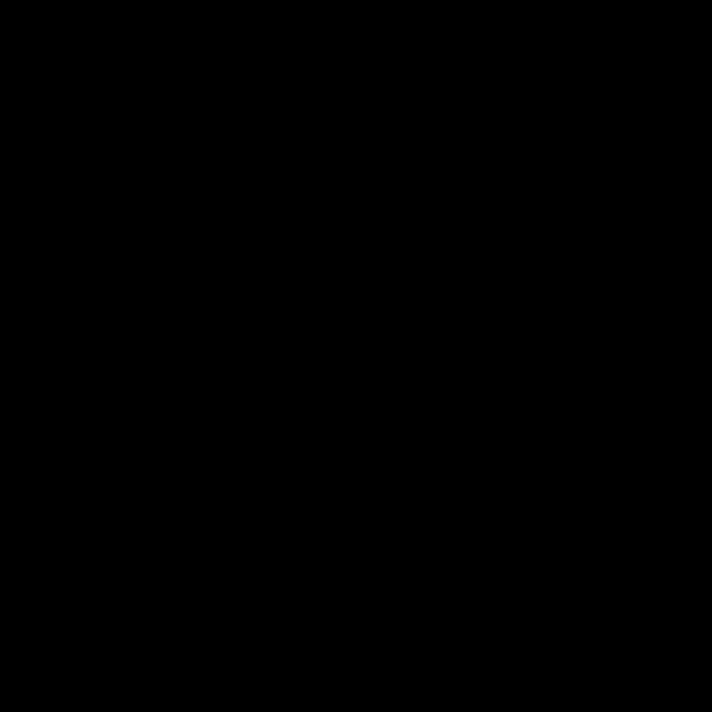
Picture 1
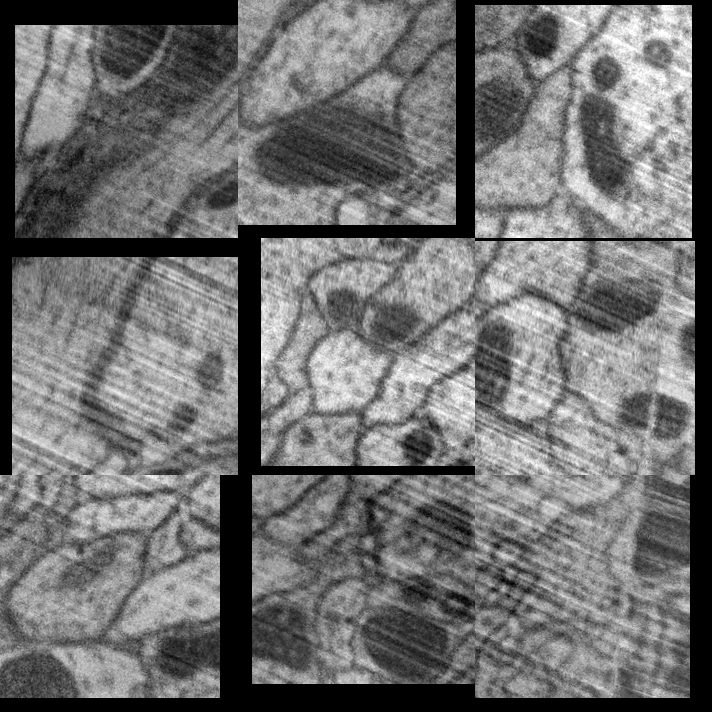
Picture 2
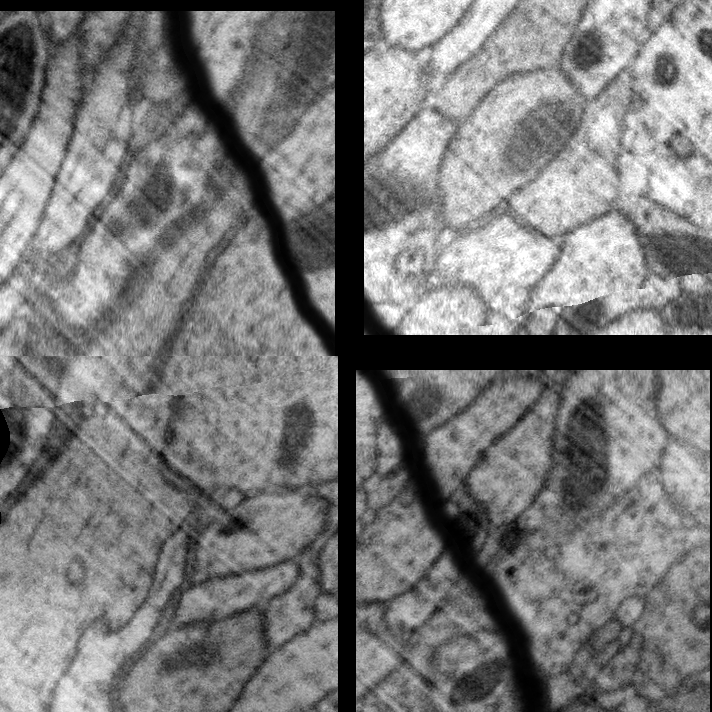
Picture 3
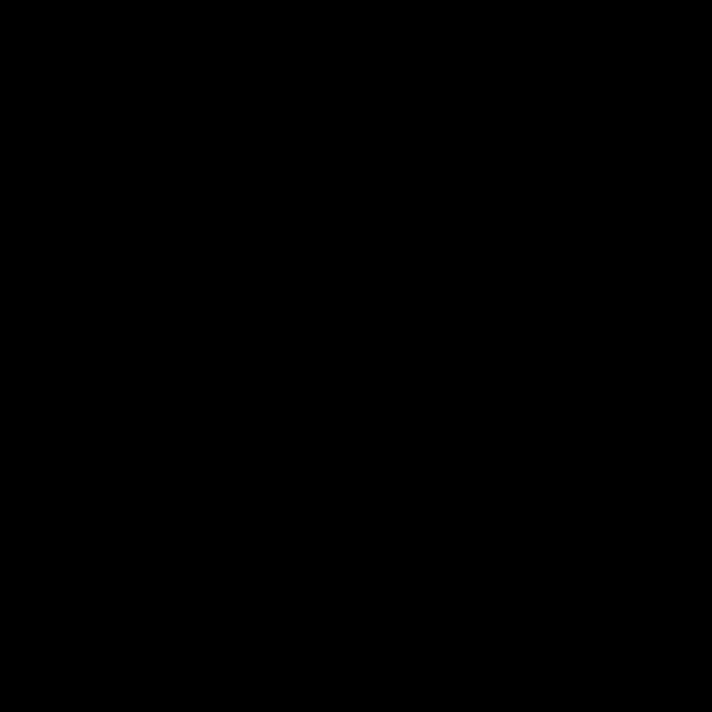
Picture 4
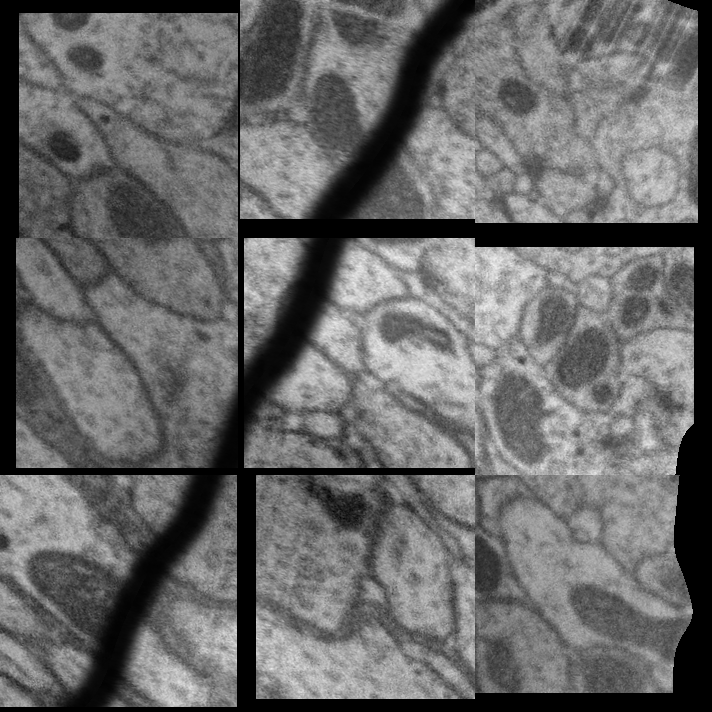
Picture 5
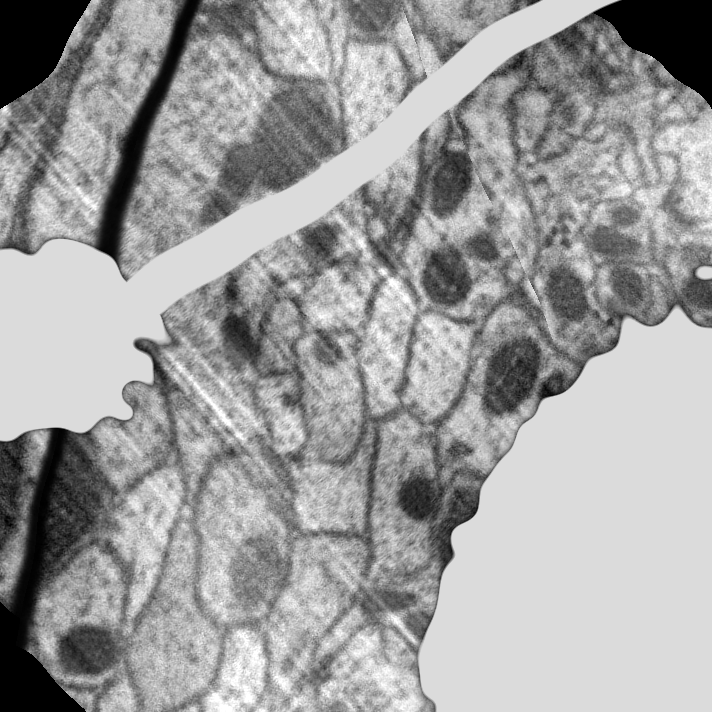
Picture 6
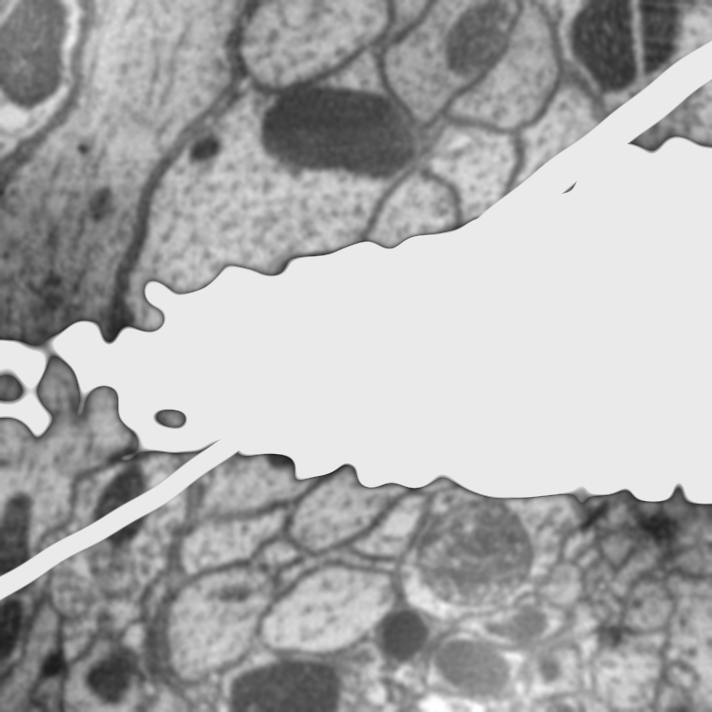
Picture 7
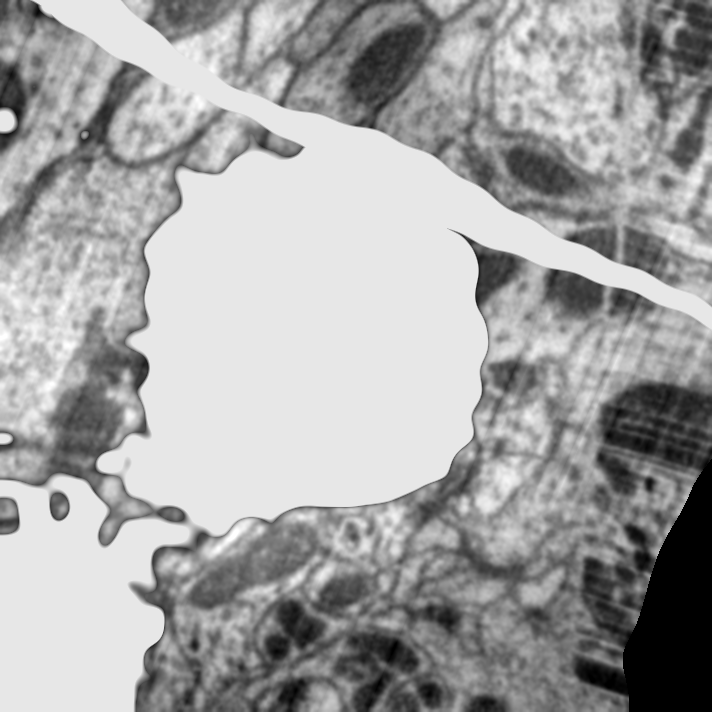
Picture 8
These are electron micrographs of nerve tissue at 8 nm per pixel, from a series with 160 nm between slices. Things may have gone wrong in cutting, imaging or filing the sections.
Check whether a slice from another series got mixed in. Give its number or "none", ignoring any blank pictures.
none

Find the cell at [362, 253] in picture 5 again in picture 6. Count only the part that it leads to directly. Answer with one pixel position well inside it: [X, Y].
[440, 357]

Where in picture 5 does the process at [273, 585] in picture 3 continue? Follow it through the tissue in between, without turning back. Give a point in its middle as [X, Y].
[474, 640]

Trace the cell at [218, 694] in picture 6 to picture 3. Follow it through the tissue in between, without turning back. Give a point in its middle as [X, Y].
[615, 23]

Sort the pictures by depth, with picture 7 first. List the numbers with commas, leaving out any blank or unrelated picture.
7, 2, 3, 5, 8, 6

